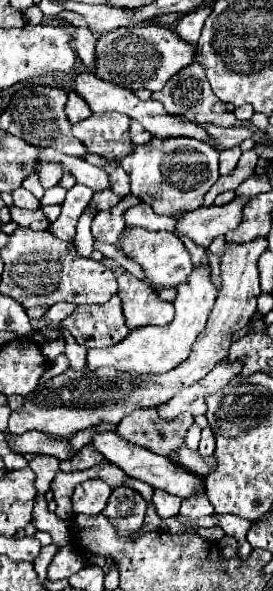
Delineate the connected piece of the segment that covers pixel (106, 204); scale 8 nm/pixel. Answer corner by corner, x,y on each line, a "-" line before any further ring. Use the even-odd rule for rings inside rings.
103,190
103,192
99,192
99,194
93,196
93,200
91,200
89,206
95,206
97,210
105,210
105,208
113,208
119,200
121,200
121,196
115,194
113,190

